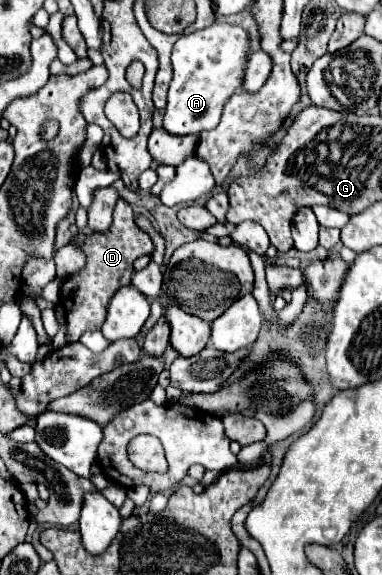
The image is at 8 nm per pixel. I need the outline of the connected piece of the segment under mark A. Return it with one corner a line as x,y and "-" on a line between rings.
213,24
209,28
183,34
173,48
173,80
169,86
169,100
163,116
163,130
185,136
213,130
219,124
223,104
241,88
245,60
247,60
247,32
231,24

